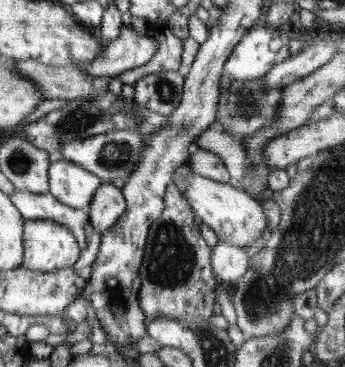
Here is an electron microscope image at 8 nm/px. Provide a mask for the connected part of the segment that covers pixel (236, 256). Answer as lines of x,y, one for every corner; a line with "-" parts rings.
218,242
211,251
211,264
218,280
235,283
247,272
249,256
241,247

